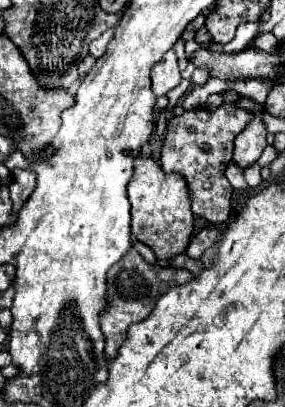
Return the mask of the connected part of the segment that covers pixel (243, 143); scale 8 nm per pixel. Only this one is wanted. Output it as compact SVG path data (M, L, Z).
M238 97L234 101L234 105L238 105L240 109L246 109L248 113L252 113L252 119L248 121L246 129L236 137L234 141L234 163L242 169L254 165L258 161L258 157L262 155L262 151L266 149L266 127L262 123L262 113L264 107L260 103L256 103L250 97Z

